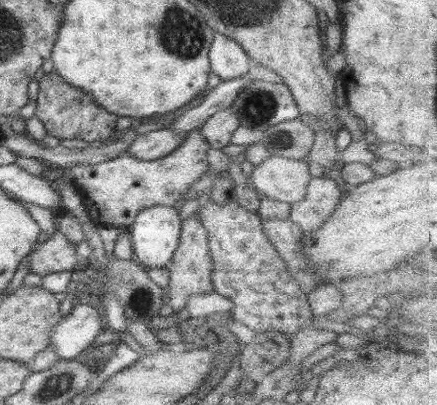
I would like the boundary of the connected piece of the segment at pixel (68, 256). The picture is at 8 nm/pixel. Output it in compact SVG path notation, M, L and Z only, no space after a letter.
M58 230L53 237L40 243L27 257L27 271L44 277L60 271L72 272L77 266L76 246Z

